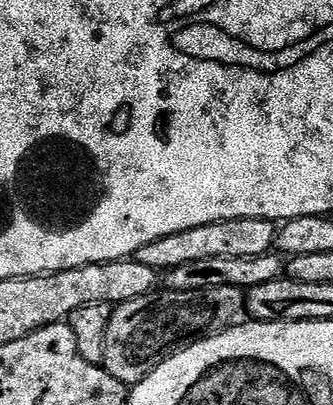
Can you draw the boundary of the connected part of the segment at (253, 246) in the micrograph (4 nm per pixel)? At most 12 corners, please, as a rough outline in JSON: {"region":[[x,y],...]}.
{"region":[[222,220],[141,246],[133,259],[165,274],[205,258],[257,258],[276,225]]}

